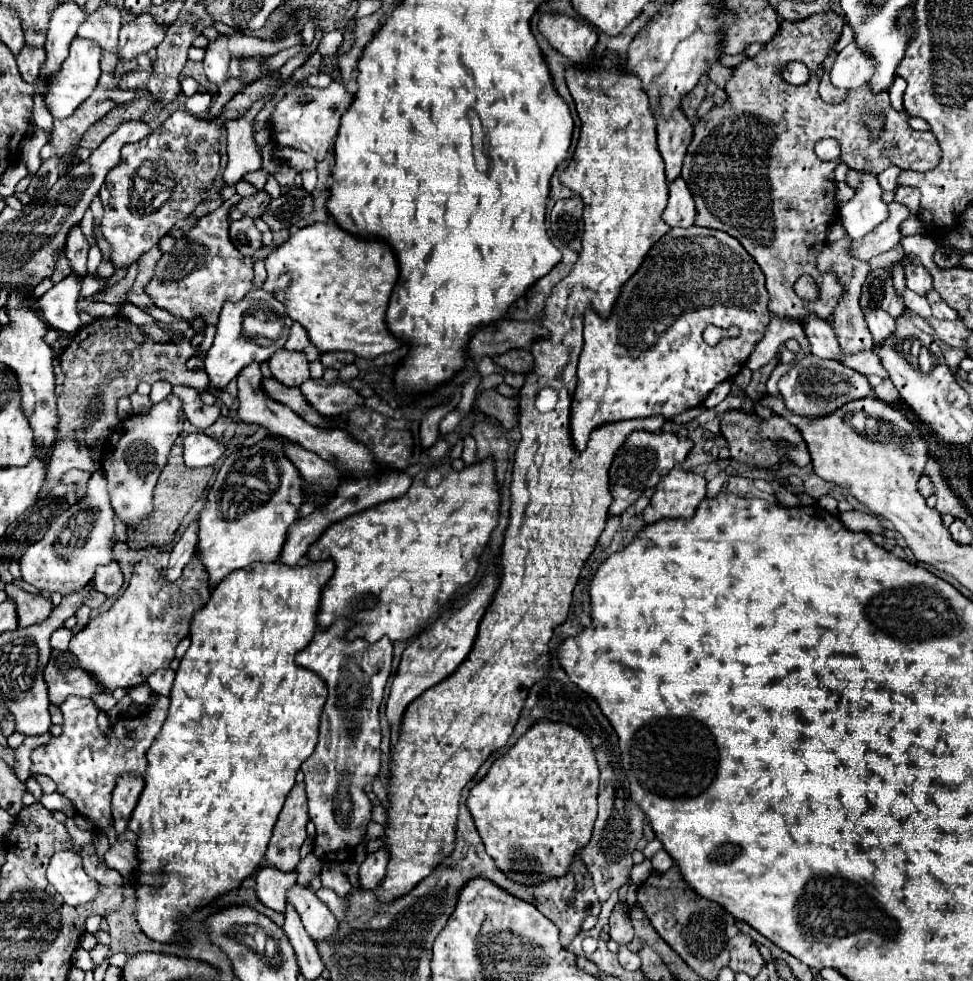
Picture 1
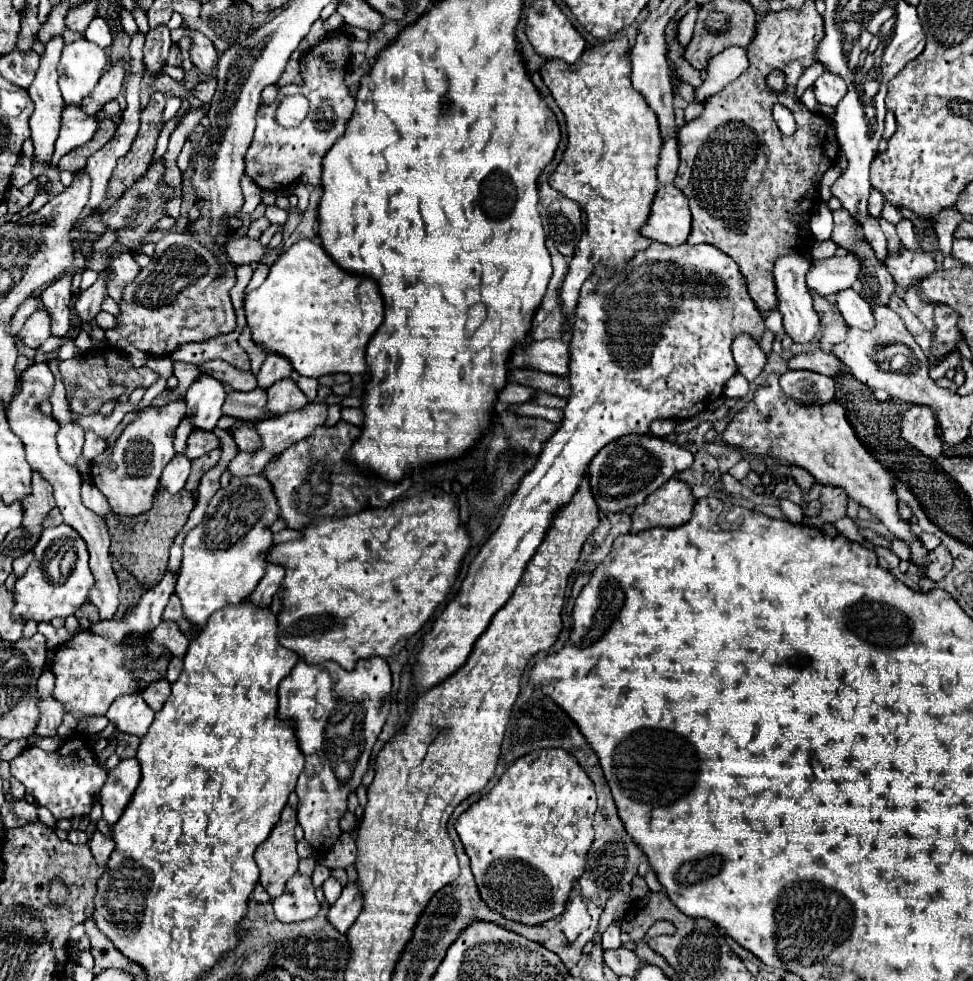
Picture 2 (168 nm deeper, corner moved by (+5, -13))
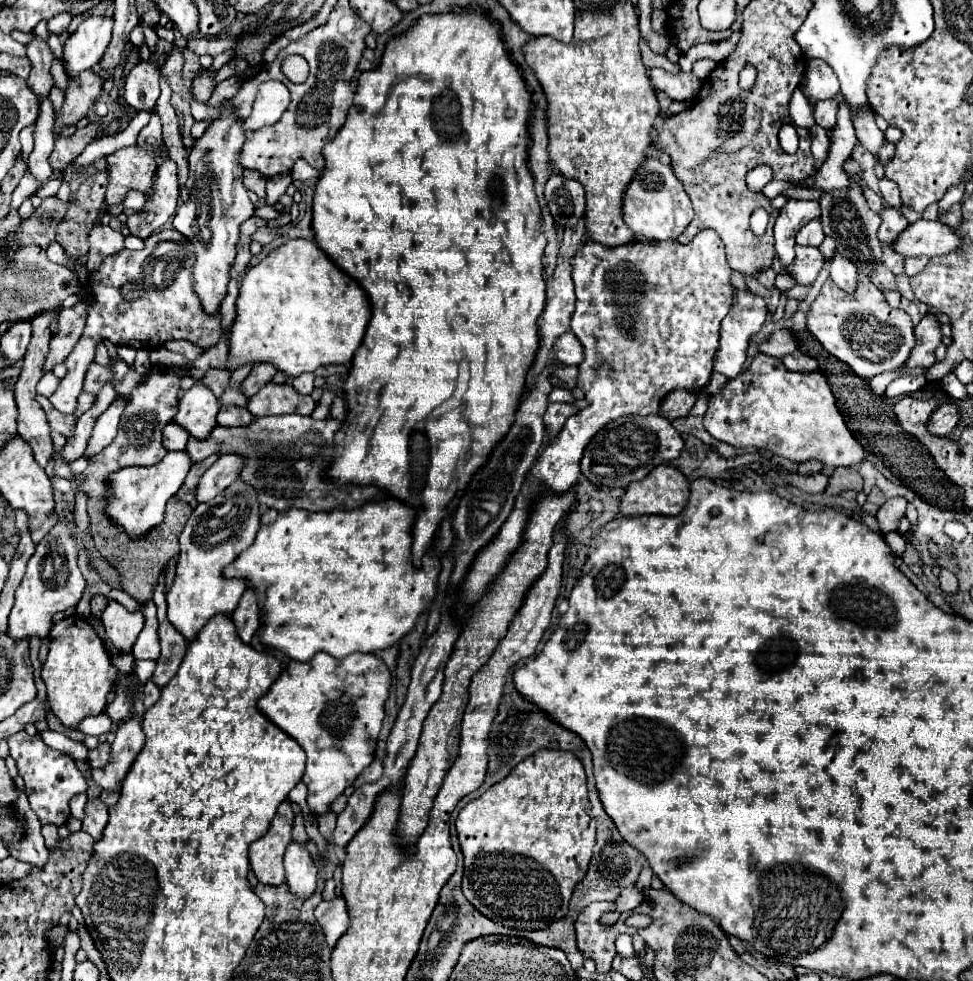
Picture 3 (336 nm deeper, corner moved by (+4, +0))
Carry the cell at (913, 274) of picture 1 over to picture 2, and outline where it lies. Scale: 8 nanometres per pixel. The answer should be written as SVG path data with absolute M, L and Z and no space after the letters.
M900 246L898 254L888 254L886 268L894 276L896 284L908 292L916 288L916 284L920 284L924 276L936 270L936 260L932 260L928 252L918 254L918 252L912 252Z

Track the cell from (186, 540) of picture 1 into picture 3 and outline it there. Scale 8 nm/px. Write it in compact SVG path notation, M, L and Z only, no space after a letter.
M153 601L145 605L143 615L147 617L143 631L139 633L139 639L135 643L133 655L135 659L159 659L159 637L157 637L157 615L155 615L155 605Z

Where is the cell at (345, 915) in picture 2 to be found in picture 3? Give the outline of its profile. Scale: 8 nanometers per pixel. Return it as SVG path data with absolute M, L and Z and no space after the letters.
M335 897L333 901L321 901L315 909L315 919L317 923L321 923L321 929L325 931L325 943L329 943L329 947L333 949L349 925L345 899Z

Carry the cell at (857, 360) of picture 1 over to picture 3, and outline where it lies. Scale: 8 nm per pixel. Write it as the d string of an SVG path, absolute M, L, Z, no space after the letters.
M773 331L761 345L759 351L771 357L785 357L789 351L797 349L797 339L789 331Z

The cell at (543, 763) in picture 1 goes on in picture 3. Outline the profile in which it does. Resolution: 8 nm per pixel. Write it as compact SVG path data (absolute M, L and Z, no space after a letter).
M537 751L537 755L521 761L509 777L495 783L479 799L469 801L461 809L455 827L465 857L463 895L481 915L511 929L537 931L563 919L569 911L573 889L585 877L593 855L595 823L591 819L581 761L569 751Z

